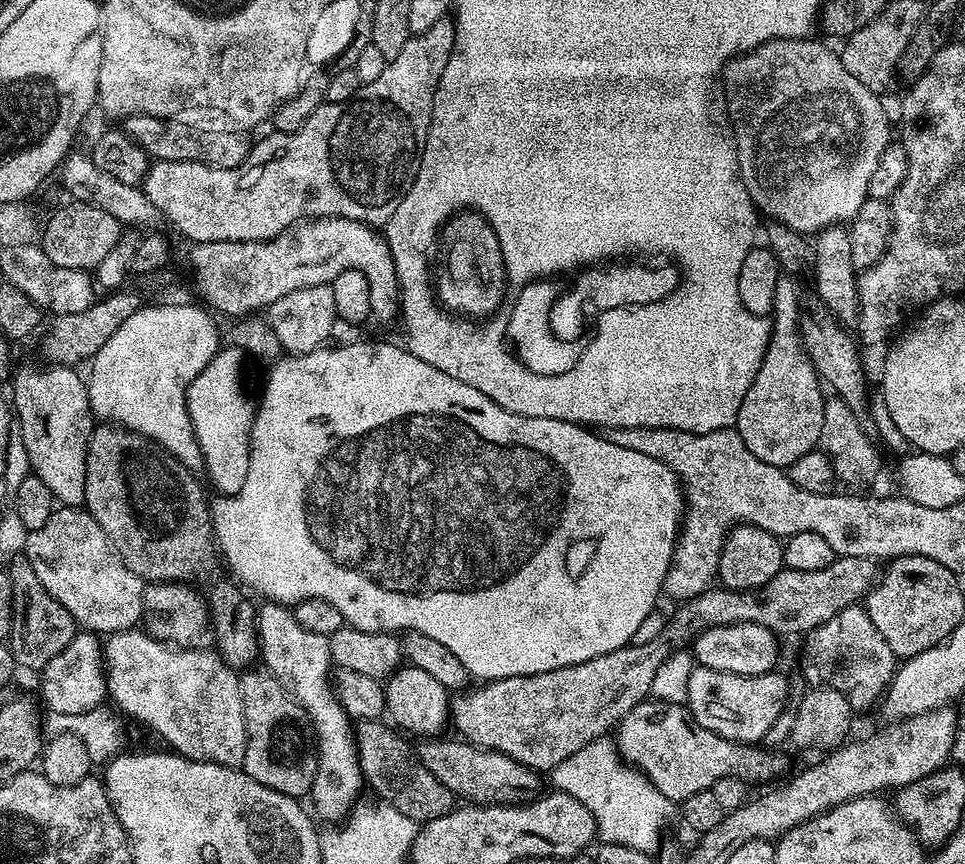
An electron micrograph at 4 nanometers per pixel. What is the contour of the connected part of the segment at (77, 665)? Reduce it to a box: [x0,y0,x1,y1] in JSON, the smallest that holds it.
[39,630,108,716]

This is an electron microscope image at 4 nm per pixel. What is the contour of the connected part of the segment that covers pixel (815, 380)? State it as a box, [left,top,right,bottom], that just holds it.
[736,274,826,469]

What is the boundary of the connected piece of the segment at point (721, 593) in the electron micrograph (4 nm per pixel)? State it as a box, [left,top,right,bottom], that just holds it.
[450,556,877,773]

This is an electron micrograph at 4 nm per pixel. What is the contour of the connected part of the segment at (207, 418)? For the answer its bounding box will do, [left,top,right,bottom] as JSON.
[187,345,255,497]

